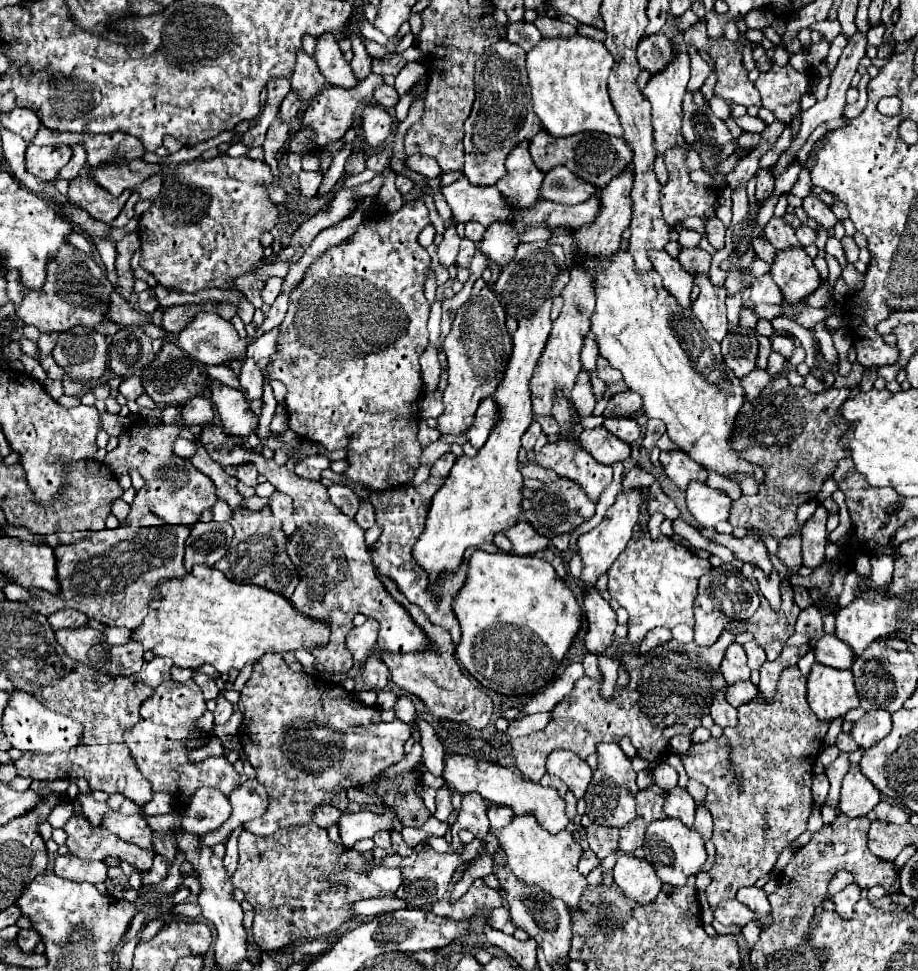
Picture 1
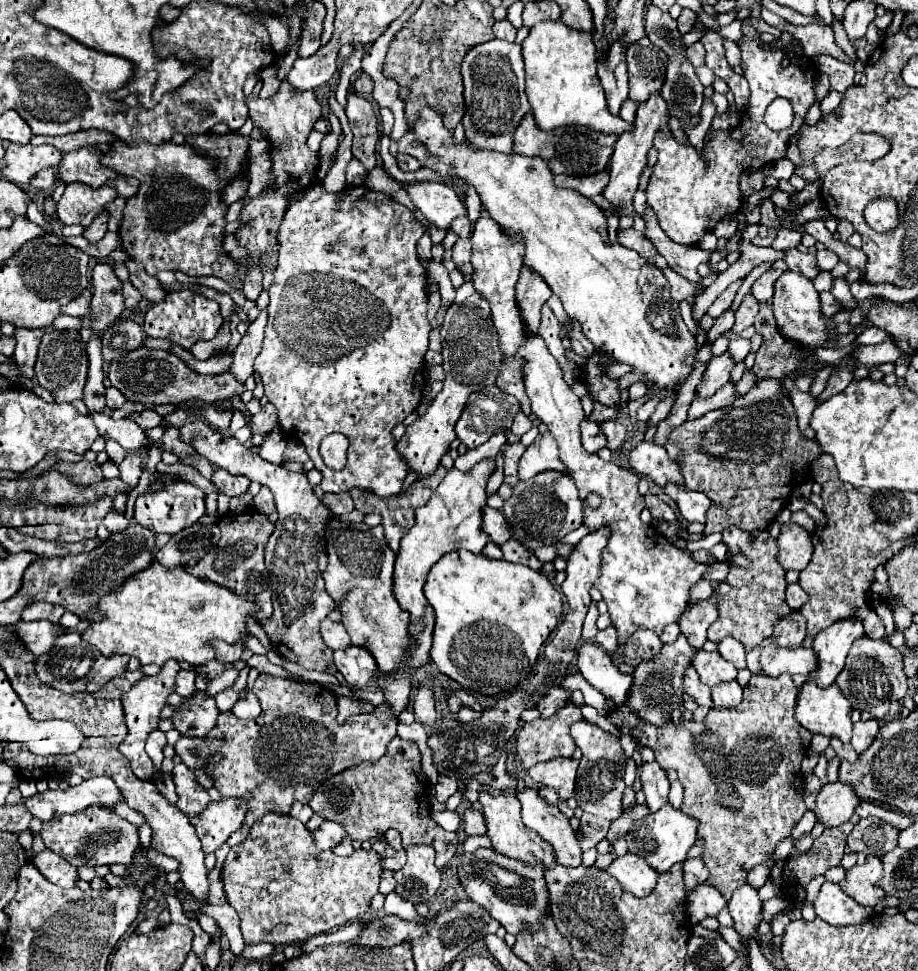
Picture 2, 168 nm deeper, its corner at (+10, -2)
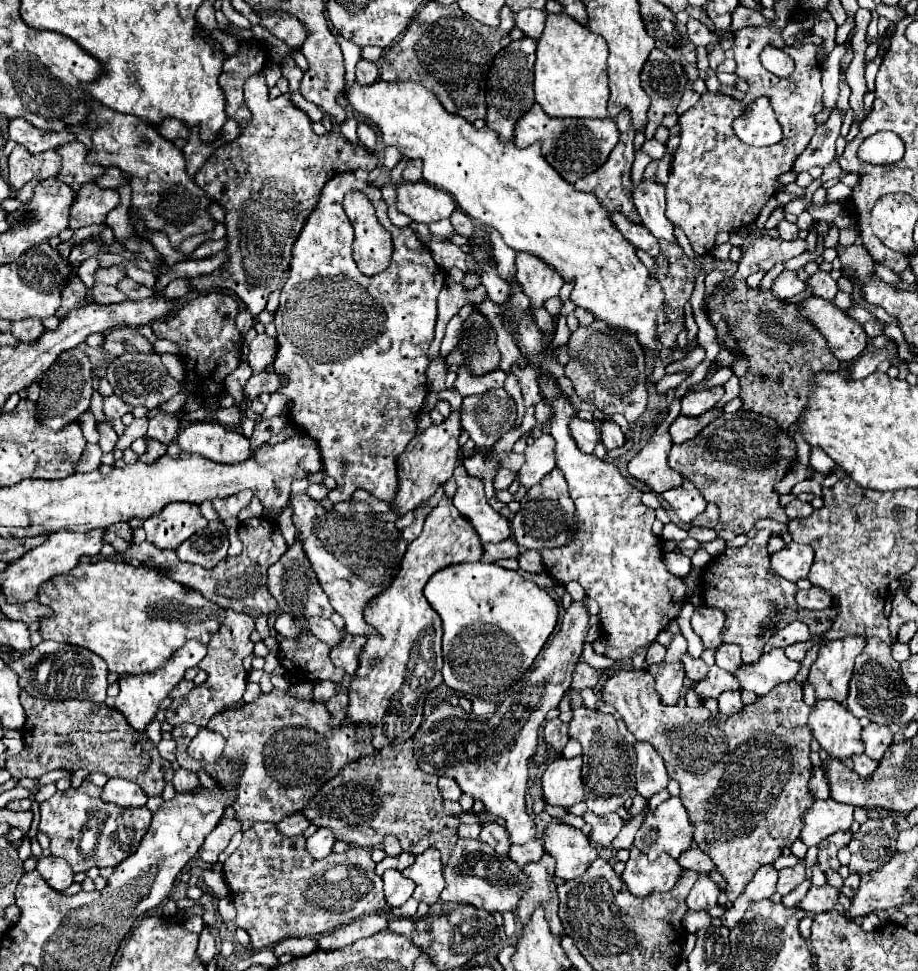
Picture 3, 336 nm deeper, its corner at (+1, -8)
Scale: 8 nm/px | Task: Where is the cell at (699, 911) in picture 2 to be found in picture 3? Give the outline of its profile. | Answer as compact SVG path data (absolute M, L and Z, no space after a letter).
M699 873L699 879L695 881L693 889L687 895L687 907L693 911L699 909L711 909L717 905L717 897L719 897L719 887L709 879L707 873Z

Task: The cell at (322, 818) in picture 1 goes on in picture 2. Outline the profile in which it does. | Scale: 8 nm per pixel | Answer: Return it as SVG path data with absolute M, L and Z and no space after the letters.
M294 803L294 807L290 809L290 815L294 819L300 819L302 823L308 823L310 817L314 815L314 811L310 809L310 805L304 805L304 803Z

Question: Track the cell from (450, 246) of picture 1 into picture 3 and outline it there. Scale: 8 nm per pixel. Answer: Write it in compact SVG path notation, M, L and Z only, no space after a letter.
M443 219L443 221L435 221L435 223L431 223L431 225L429 225L429 231L431 231L433 235L437 235L437 237L449 237L449 235L455 233L455 231L451 229L449 219Z

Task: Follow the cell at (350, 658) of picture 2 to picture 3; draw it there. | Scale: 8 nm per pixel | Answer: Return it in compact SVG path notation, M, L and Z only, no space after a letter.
M343 629L341 631L341 641L331 649L331 661L333 661L333 665L343 667L345 673L353 675L355 673L355 665L359 665L357 659L359 659L363 641L367 641L365 635L349 635Z

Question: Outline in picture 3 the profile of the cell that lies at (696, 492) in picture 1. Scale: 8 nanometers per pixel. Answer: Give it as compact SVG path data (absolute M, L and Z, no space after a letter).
M683 481L681 487L661 493L661 497L671 505L683 523L691 523L707 507L707 501L703 501L701 493L695 489L695 485L691 485L691 481Z

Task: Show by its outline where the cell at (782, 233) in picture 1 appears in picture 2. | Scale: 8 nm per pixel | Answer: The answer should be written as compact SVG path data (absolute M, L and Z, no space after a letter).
M786 249L784 251L784 263L788 265L788 269L798 271L798 273L806 275L808 279L814 279L818 273L816 259L812 253L800 253L798 249Z

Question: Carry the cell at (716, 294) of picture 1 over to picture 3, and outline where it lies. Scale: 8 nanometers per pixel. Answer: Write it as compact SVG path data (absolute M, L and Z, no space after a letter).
M657 177L641 179L639 187L633 191L633 201L643 219L643 225L657 239L675 241L673 223L665 217L665 185L661 185Z

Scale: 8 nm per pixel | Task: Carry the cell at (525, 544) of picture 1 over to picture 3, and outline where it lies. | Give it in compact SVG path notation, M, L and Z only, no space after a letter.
M457 461L453 479L457 483L453 505L459 513L463 513L465 519L469 519L469 523L475 527L475 533L479 533L479 539L483 543L499 543L511 537L509 521L487 503L481 479L471 477L461 461Z

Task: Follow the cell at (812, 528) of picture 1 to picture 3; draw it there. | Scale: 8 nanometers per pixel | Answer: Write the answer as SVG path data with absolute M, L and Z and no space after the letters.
M795 541L785 545L779 553L771 555L771 569L779 577L793 583L807 577L811 563L813 563L813 549L809 545L799 545Z

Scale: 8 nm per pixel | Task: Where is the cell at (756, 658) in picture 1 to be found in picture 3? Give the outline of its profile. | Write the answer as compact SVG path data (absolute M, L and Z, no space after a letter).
M719 645L715 651L715 665L729 673L739 669L739 665L743 665L739 645Z

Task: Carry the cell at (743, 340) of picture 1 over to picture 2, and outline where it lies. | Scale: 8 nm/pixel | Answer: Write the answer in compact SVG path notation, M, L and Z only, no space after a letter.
M728 351L712 357L708 363L708 369L704 373L702 383L696 387L696 395L698 397L714 395L724 383L730 381L730 371L734 369L734 365L736 365L736 361L732 359L732 355Z

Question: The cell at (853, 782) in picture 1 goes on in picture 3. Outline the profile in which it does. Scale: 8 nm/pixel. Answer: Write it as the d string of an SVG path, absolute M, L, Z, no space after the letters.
M815 799L813 805L803 813L803 829L799 839L811 847L819 845L825 837L847 831L853 823L853 805L843 805L831 799Z

